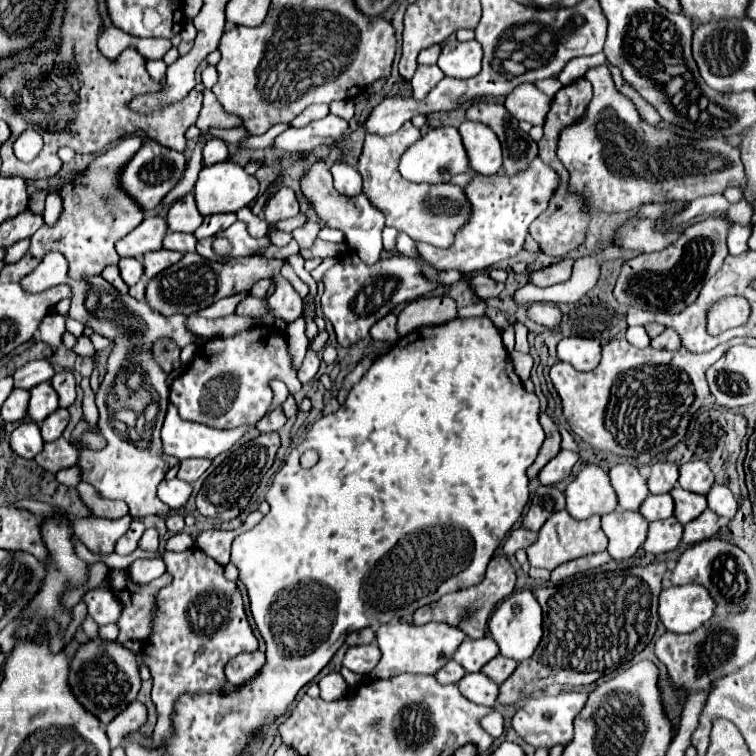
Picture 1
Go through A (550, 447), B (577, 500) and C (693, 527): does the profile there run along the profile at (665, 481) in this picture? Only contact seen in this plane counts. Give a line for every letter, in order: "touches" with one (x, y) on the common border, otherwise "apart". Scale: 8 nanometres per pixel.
A: apart
B: apart
C: apart

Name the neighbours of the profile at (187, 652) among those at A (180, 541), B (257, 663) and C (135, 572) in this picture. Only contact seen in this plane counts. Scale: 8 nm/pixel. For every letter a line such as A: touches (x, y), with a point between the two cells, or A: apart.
A: touches (179, 551)
B: touches (231, 660)
C: touches (164, 564)

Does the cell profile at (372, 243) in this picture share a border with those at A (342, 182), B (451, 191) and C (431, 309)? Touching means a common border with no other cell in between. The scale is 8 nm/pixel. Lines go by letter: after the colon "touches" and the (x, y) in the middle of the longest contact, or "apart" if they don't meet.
A: touches (339, 191)
B: touches (375, 207)
C: apart

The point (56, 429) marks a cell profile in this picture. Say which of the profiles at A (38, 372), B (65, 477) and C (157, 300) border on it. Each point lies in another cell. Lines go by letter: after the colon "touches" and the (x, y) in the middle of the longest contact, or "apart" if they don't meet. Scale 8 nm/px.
A: apart
B: apart
C: apart

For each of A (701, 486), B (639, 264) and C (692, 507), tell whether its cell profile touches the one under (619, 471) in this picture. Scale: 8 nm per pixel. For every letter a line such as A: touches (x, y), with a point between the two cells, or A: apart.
A: apart
B: apart
C: apart

